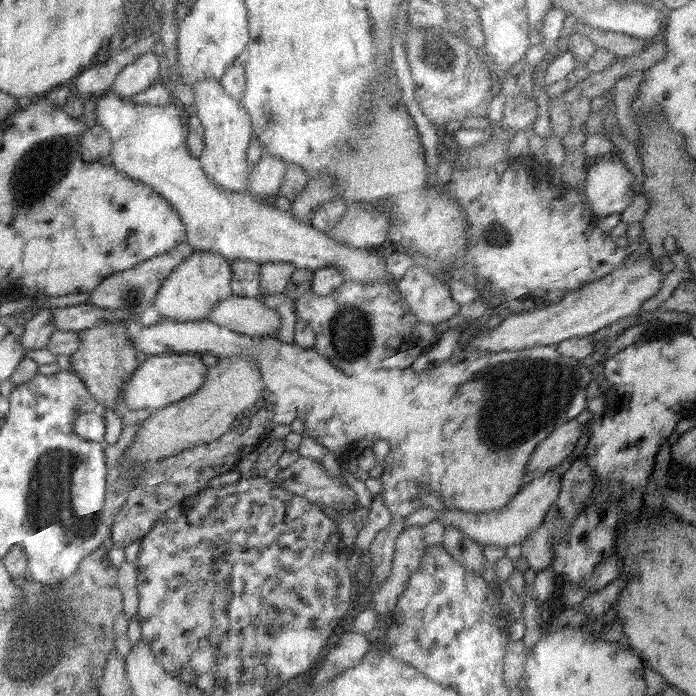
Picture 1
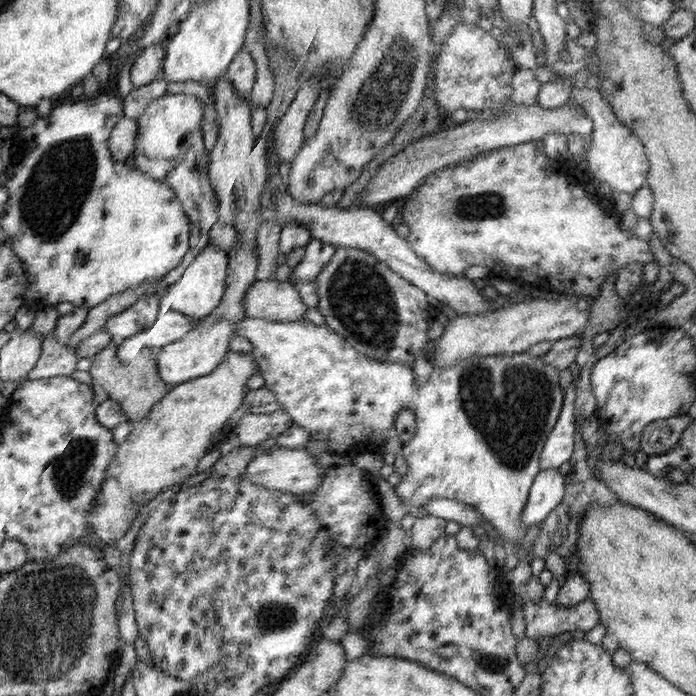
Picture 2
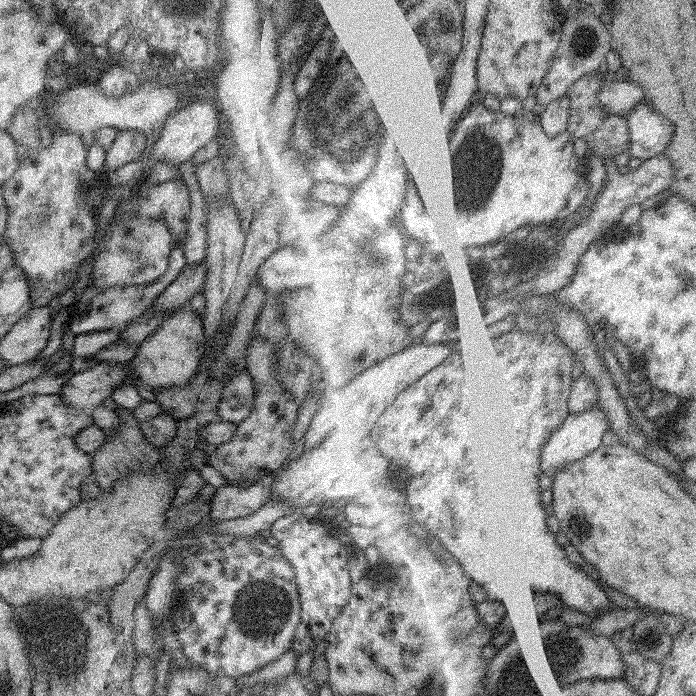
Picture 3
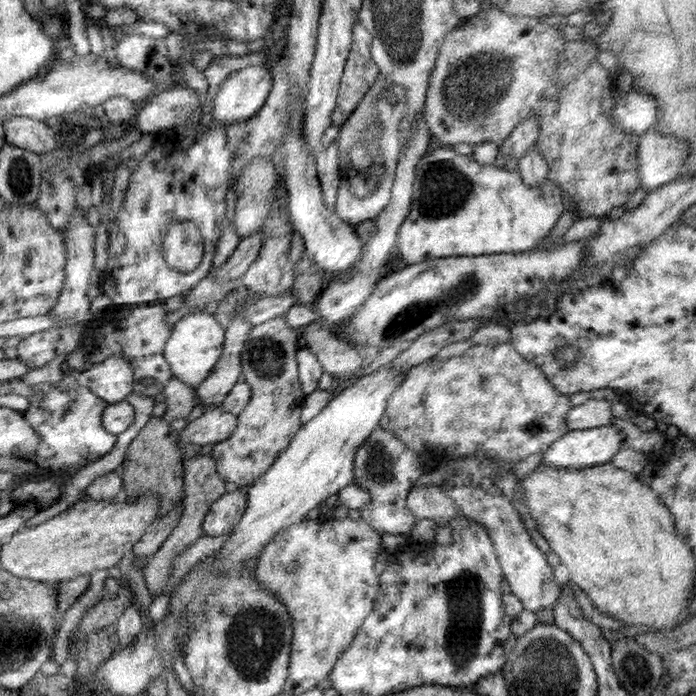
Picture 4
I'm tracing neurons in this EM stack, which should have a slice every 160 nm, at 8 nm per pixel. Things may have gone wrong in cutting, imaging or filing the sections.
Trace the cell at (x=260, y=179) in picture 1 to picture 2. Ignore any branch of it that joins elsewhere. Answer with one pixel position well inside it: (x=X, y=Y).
(x=288, y=137)

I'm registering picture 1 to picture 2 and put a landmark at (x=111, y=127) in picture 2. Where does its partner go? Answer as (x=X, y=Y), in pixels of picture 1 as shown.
(x=95, y=127)

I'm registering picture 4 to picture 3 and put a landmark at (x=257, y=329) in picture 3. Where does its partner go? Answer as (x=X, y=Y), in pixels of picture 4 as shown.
(x=263, y=345)

